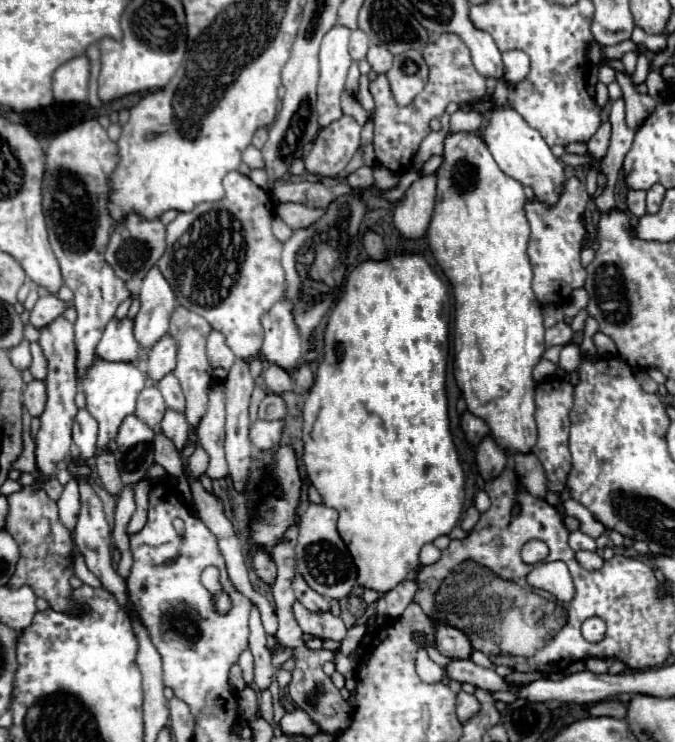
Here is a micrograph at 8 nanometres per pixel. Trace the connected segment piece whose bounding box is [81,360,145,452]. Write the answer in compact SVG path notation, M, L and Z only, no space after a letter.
M97 360L85 374L81 382L81 390L87 394L87 410L91 416L99 422L99 434L97 434L97 450L105 450L109 440L117 436L117 430L121 422L135 412L135 402L139 392L145 386L145 376L135 368L135 364L129 362L105 362Z

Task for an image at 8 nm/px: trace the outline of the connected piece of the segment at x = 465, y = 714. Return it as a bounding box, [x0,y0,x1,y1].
[457,690,481,724]

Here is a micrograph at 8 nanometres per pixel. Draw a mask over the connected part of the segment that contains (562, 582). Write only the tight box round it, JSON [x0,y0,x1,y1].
[527,562,575,602]

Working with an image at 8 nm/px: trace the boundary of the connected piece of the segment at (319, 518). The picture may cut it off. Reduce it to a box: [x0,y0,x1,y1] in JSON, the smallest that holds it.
[297,504,357,598]

